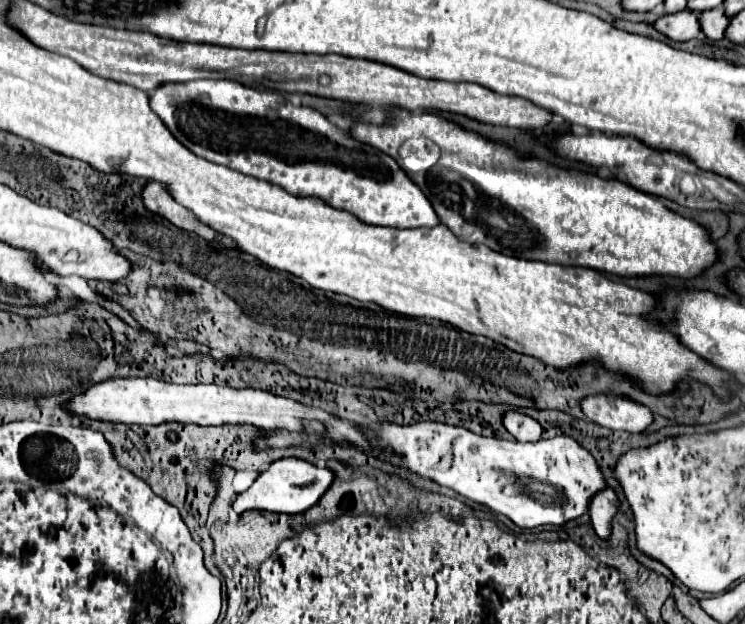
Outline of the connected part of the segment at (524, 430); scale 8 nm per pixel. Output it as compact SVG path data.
M513 409L505 411L503 425L517 441L537 441L537 439L541 439L539 421L529 417L529 415L523 415L519 411L513 411Z

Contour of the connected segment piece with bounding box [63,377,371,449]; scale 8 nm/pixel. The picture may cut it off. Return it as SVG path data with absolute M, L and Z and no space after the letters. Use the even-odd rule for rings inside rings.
M113 377L91 385L87 391L69 399L63 409L73 417L87 417L93 421L119 421L135 425L161 425L161 423L197 423L197 425L225 425L249 423L265 429L301 431L301 419L317 419L327 425L329 437L337 443L349 441L359 449L371 449L363 433L351 421L337 419L321 409L301 405L293 399L277 397L259 389L231 389L219 385L175 385L153 377Z

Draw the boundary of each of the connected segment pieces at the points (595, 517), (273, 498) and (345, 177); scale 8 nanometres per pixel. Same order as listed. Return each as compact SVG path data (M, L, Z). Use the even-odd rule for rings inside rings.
M601 489L599 493L595 493L595 497L591 497L591 505L589 505L589 517L593 523L593 529L599 537L609 537L611 533L611 519L617 513L617 497L613 493L613 489Z
M287 457L287 459L279 459L273 461L265 471L261 471L255 479L255 483L237 495L237 499L233 501L233 509L235 513L245 513L251 509L261 509L261 511L273 511L273 513L303 513L309 507L313 507L319 497L327 491L327 487L333 481L333 473L329 469L319 469L303 459L295 459L295 457Z
M227 79L211 81L187 81L187 83L163 83L151 95L151 109L159 113L167 129L187 145L195 155L227 165L239 173L259 177L263 181L281 185L293 195L315 195L337 209L345 209L365 223L387 225L387 227L435 227L439 217L423 191L407 177L407 173L397 165L387 153L359 143L347 135L347 131L331 125L327 117L311 107L295 107L281 93L261 93L243 83Z

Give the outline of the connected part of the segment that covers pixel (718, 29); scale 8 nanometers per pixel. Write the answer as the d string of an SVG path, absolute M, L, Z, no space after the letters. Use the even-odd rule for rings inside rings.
M717 7L717 9L703 11L699 15L699 23L701 23L701 31L705 33L705 37L717 41L717 39L723 39L723 31L729 25L729 17L725 17L723 7Z

